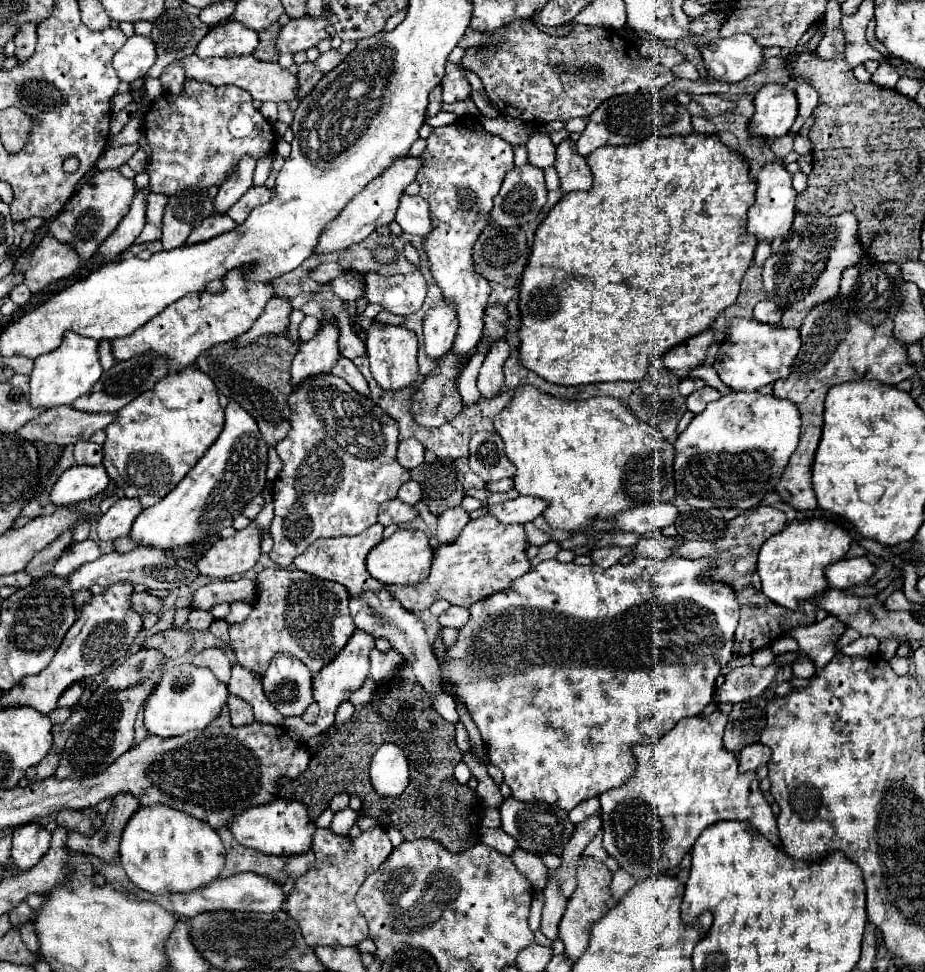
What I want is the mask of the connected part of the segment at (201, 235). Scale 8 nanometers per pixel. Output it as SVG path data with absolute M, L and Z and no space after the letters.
M210 214L206 220L202 220L198 226L194 226L190 236L186 238L186 244L206 242L206 240L218 236L220 232L228 232L230 228L236 228L236 224L226 214Z

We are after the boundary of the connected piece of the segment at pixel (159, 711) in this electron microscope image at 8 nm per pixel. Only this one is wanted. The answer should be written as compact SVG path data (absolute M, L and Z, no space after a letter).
M176 664L168 668L156 686L156 690L148 696L144 704L144 728L148 734L158 738L174 738L182 736L190 730L206 728L226 704L228 690L208 668L194 668L192 664Z

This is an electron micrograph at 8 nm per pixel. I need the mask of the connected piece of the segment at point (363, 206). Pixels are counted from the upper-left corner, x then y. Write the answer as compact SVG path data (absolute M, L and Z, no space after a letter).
M406 156L402 160L396 160L382 176L374 178L358 196L354 196L354 200L350 200L350 204L346 204L346 208L330 224L324 226L324 230L318 236L318 244L314 248L314 254L330 254L336 250L346 250L352 244L362 242L378 226L390 224L394 220L394 212L398 208L400 196L402 196L404 188L410 182L414 182L418 168L420 168L420 158Z

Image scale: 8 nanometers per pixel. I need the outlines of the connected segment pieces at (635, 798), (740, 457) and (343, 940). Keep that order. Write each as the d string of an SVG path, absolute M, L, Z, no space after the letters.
M714 710L710 718L692 716L684 718L656 744L636 746L632 754L636 758L636 772L618 788L612 788L600 796L600 816L602 816L602 836L606 852L618 860L620 868L638 880L646 880L662 870L680 864L684 854L692 848L696 838L704 828L720 820L742 820L760 830L770 842L774 842L776 818L770 804L764 800L760 790L760 780L754 772L738 772L738 756L724 748L722 734L726 726L726 716Z
M732 392L716 402L710 402L704 412L692 418L690 426L678 436L674 480L676 492L692 508L742 508L750 510L762 502L762 498L776 490L778 480L788 466L800 440L802 418L796 402L776 398L774 394L760 392Z
M318 828L314 832L312 850L316 854L316 862L304 876L296 880L284 908L298 922L310 948L358 946L368 938L368 924L360 910L354 906L354 896L362 882L392 854L394 846L390 844L384 828L364 830L358 838L336 836L328 828Z

